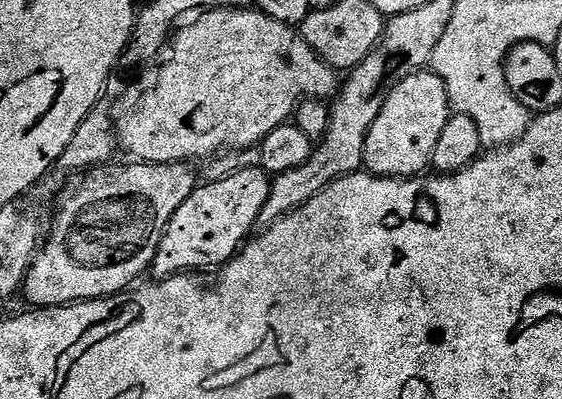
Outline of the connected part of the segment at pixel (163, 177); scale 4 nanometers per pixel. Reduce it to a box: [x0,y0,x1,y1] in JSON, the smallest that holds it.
[24,163,196,309]

